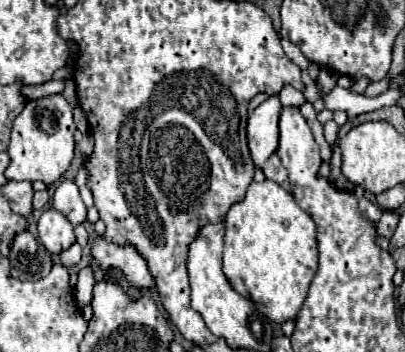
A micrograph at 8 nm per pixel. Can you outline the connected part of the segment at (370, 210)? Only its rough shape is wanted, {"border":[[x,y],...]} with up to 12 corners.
{"border":[[358,193],[358,207],[368,221],[376,223],[382,215],[378,205]]}

